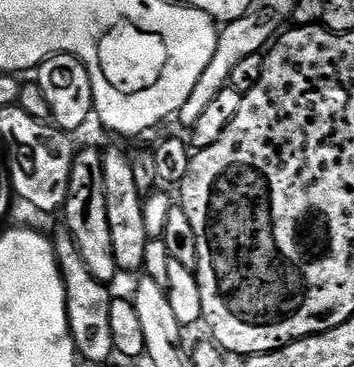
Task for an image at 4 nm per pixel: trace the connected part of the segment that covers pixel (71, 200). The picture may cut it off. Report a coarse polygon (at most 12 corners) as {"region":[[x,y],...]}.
{"region":[[76,150],[61,215],[85,269],[114,284],[102,154]]}

